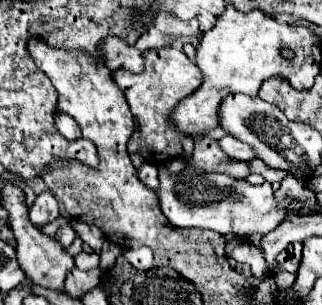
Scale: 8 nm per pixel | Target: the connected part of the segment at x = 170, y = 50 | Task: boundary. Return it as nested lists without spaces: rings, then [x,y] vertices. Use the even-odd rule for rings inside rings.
[[[162,47],[152,49],[144,53],[144,65],[146,69],[136,75],[126,69],[118,69],[112,77],[116,85],[124,91],[126,101],[130,105],[130,111],[134,115],[134,133],[128,141],[128,153],[138,153],[144,157],[144,161],[152,165],[162,165],[164,161],[176,159],[184,153],[182,149],[182,133],[176,131],[176,127],[170,121],[170,115],[174,107],[188,97],[192,91],[196,91],[202,85],[202,71],[196,63],[192,63],[184,51],[176,47]]]

